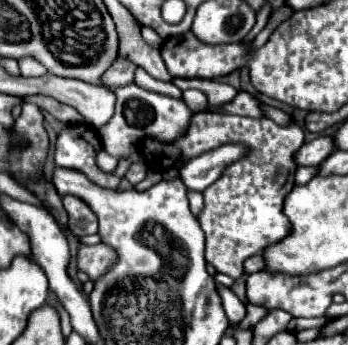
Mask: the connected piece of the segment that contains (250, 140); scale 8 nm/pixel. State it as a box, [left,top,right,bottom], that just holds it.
[141,111,303,279]

